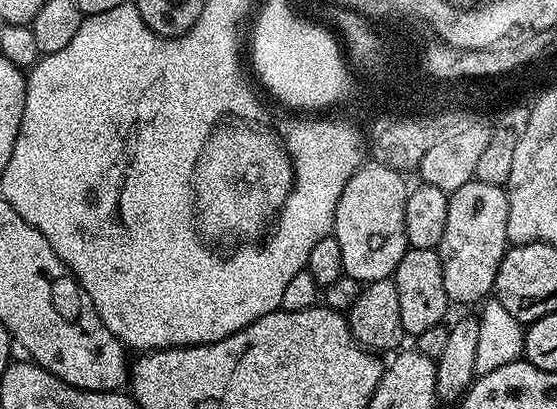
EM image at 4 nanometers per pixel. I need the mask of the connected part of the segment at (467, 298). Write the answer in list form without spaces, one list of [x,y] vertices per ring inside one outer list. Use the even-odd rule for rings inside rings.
[[[476,177],[463,185],[463,189],[455,189],[449,195],[447,229],[443,229],[443,241],[435,250],[443,265],[443,289],[447,289],[450,304],[480,304],[490,298],[499,265],[510,246],[507,237],[508,204],[505,187],[487,185]]]

